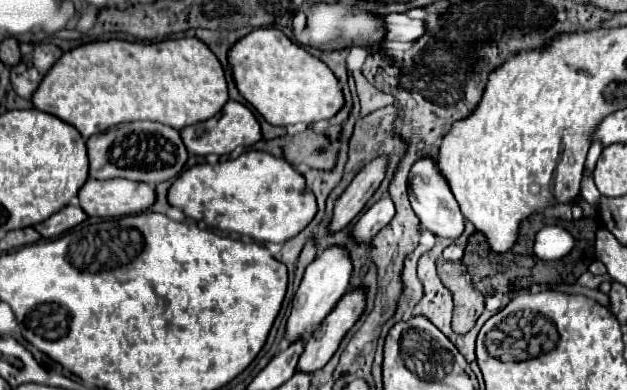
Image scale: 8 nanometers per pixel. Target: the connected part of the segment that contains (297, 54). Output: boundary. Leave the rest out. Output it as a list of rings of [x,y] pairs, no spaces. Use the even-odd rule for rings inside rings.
[[[256,29],[248,33],[230,49],[228,59],[234,71],[238,91],[270,125],[312,125],[322,119],[332,119],[344,107],[344,93],[338,85],[336,75],[320,59],[312,57],[306,49],[292,43],[280,29]]]

